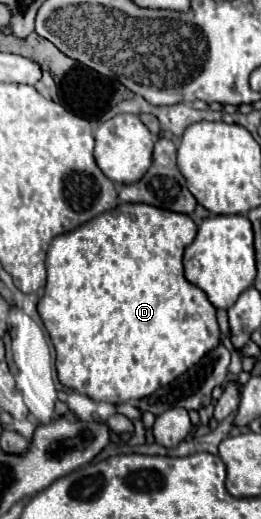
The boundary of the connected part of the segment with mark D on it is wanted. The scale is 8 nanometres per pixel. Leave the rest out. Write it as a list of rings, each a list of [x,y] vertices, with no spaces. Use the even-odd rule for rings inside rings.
[[[118,203],[116,209],[106,211],[98,217],[90,219],[88,223],[76,227],[74,231],[68,231],[66,235],[58,235],[50,243],[48,257],[46,257],[48,281],[46,281],[44,297],[38,303],[38,313],[40,313],[40,317],[44,321],[44,327],[50,333],[50,339],[54,343],[56,369],[58,369],[58,379],[60,379],[62,385],[90,397],[92,401],[106,401],[106,403],[112,403],[112,405],[124,403],[128,399],[142,399],[142,397],[152,395],[158,387],[174,381],[178,375],[182,375],[184,371],[194,367],[208,351],[212,351],[212,347],[220,345],[222,335],[220,335],[220,327],[218,327],[218,321],[216,321],[216,307],[210,303],[208,295],[200,287],[190,283],[184,275],[182,255],[184,255],[184,249],[194,241],[196,233],[198,233],[196,223],[184,213],[164,211],[164,209],[152,207],[148,203]]]

